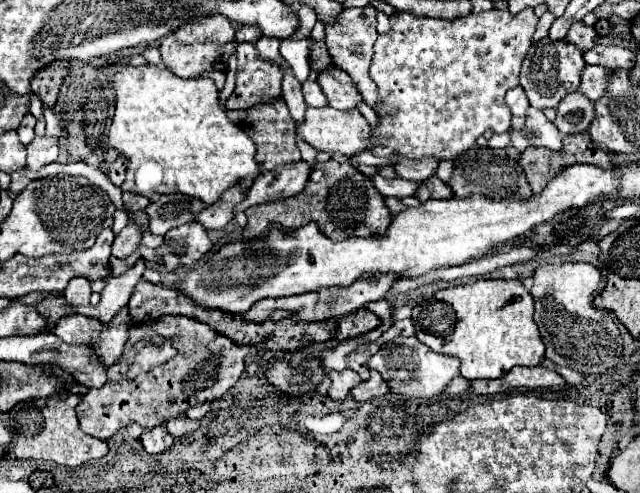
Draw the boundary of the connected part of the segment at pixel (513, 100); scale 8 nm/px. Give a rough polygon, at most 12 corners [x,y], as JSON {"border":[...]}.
{"border":[[520,86],[506,94],[512,112],[512,130],[524,128],[524,114],[530,106]]}

